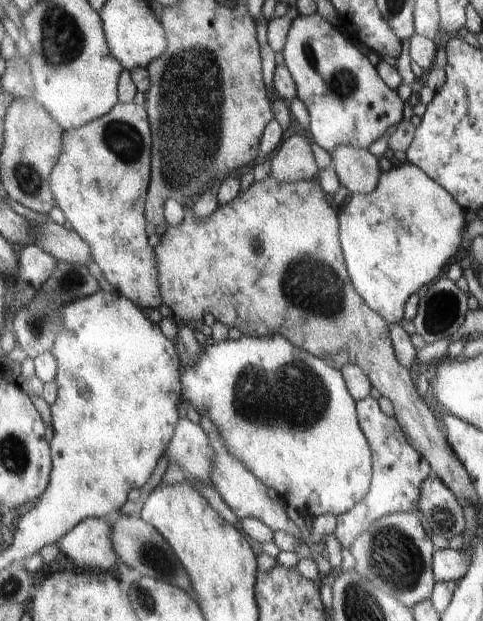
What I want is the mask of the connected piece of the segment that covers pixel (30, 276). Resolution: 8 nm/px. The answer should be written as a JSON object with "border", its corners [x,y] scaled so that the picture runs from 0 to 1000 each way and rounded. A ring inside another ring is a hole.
{"border":[[[77,393],[39,399],[39,412],[46,452],[72,456],[72,461],[89,459],[106,448],[126,422]]]}

